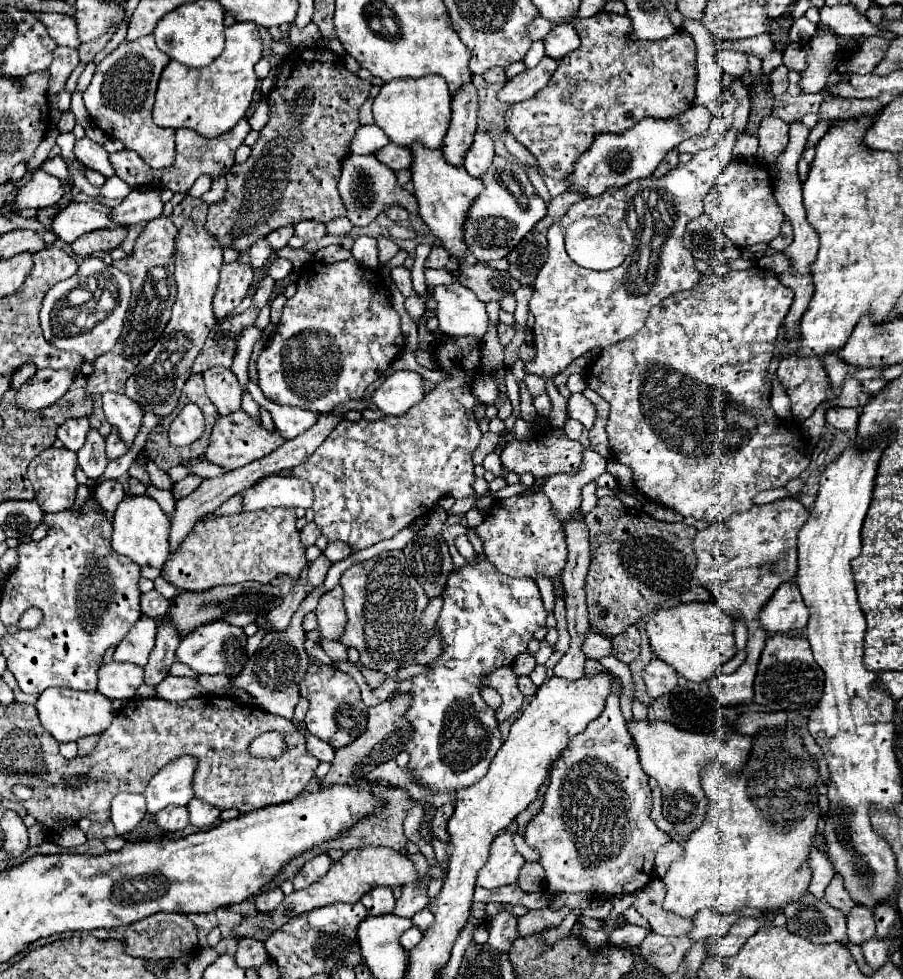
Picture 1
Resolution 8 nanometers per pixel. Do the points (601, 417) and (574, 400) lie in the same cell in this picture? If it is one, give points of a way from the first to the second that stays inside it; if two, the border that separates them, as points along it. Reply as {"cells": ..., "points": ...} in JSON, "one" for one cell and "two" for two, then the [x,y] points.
{"cells":"two","points":[[583,393],[596,409],[595,424],[588,430]]}

